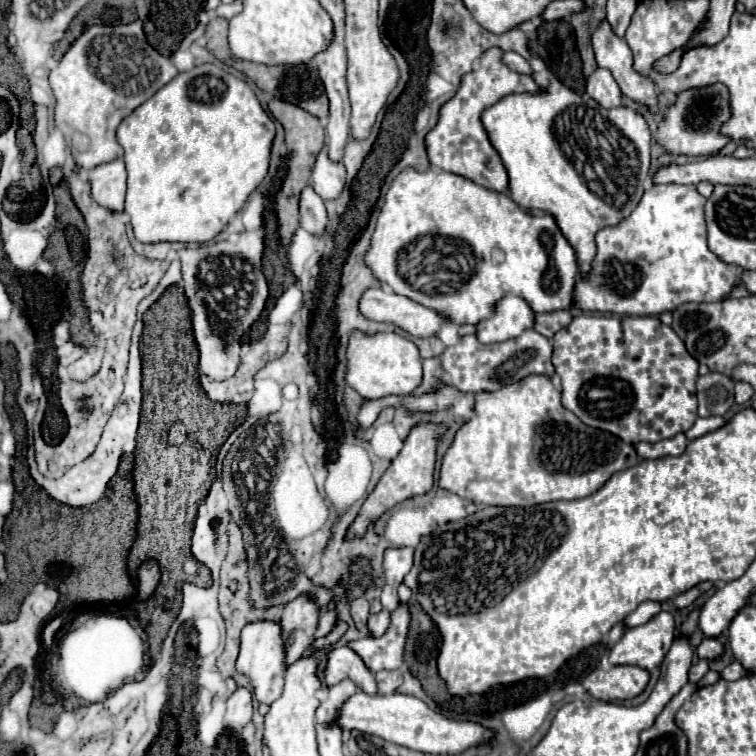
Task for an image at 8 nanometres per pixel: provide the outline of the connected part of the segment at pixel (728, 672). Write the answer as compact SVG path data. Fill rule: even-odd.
M734 661L729 666L727 666L721 673L721 678L724 678L728 681L734 681L742 676L746 675L746 670L744 670L743 666L739 661Z

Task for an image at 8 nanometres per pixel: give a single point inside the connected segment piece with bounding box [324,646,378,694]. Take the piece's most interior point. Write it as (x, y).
(341, 663)

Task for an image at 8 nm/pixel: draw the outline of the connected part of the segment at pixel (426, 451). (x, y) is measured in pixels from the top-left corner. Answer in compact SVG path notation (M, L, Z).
M424 424L424 426L412 428L408 438L404 440L404 448L396 456L396 460L392 460L390 468L384 472L384 476L380 478L374 492L364 500L356 520L350 524L350 528L346 532L348 540L350 538L364 538L368 526L374 524L384 512L388 512L390 508L394 508L396 504L400 504L412 496L422 496L432 490L434 464L436 464L436 440L438 440L438 436L444 434L444 430L446 428L442 424Z

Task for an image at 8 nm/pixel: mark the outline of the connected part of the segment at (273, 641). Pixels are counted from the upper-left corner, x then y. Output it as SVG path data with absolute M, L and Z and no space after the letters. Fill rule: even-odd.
M256 622L248 624L242 630L242 644L240 654L236 660L236 672L248 678L248 684L252 688L252 696L258 704L270 706L280 694L284 684L284 644L282 644L282 630L278 628L278 622Z

